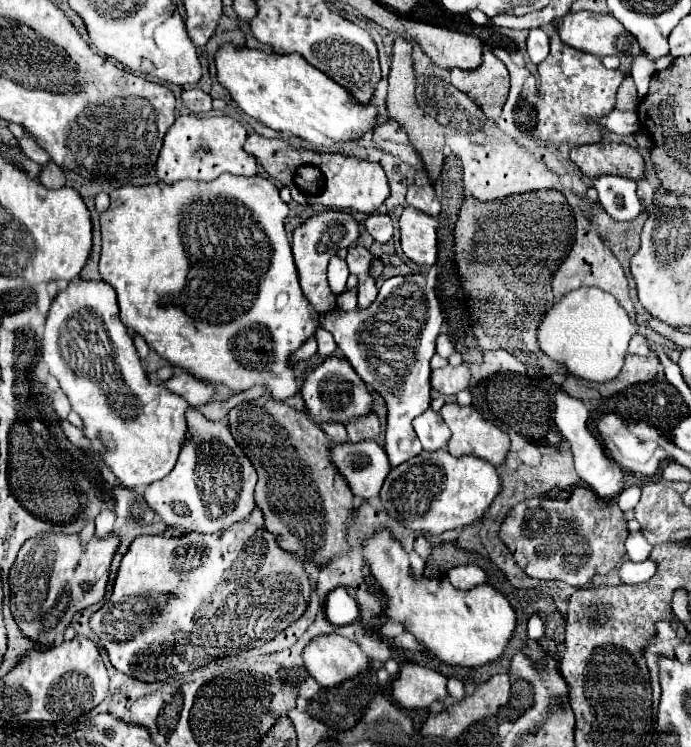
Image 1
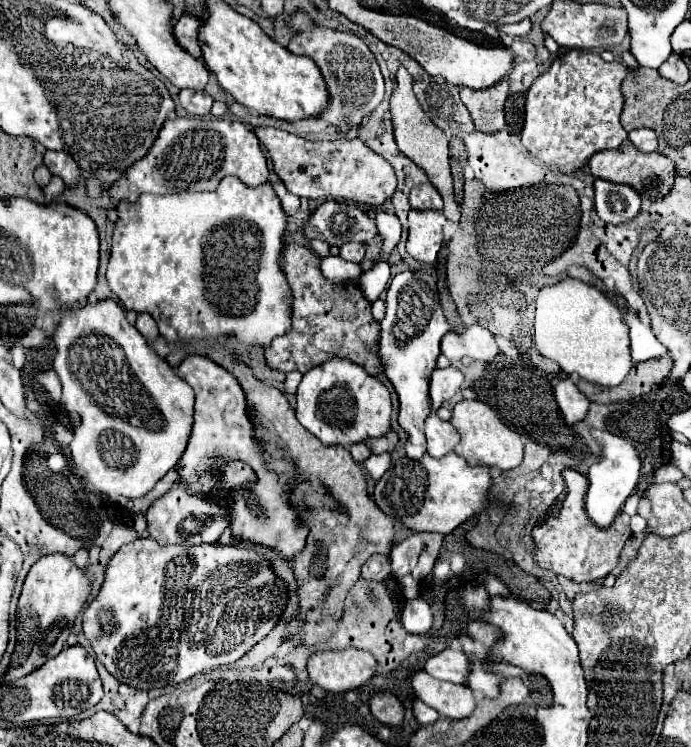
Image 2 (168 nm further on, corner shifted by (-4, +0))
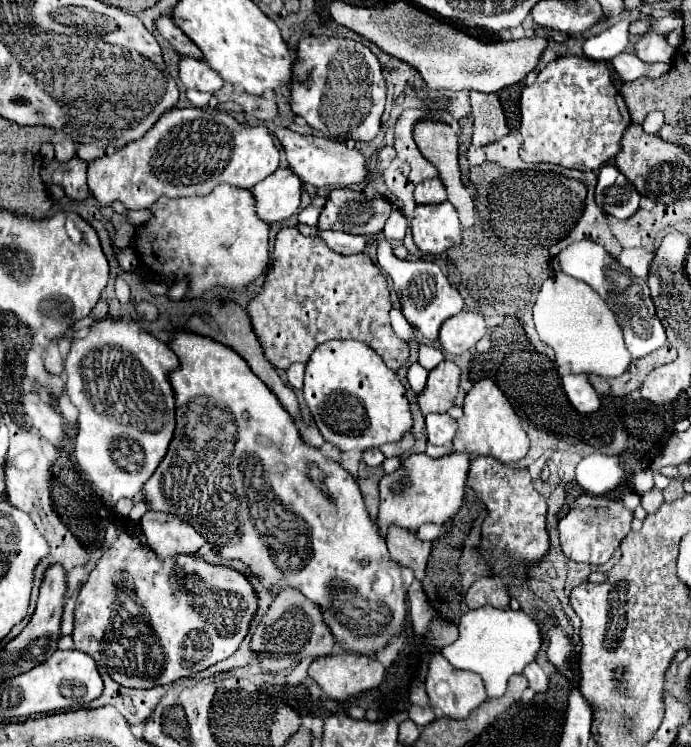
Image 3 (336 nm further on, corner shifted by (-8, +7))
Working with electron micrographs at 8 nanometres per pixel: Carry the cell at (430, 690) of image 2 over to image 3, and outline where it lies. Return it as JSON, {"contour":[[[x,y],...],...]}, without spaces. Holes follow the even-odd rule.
{"contour":[[[432,650],[432,656],[430,656],[430,670],[426,676],[426,692],[428,692],[432,706],[442,716],[448,716],[454,720],[466,720],[466,716],[470,716],[470,712],[474,708],[478,708],[488,698],[482,678],[478,674],[462,672],[462,670],[454,668],[450,662],[446,662],[446,658],[438,650]]]}

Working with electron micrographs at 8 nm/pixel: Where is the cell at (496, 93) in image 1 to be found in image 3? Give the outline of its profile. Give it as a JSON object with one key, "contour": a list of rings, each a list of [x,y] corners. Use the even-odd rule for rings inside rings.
{"contour":[[[470,92],[474,112],[474,146],[488,146],[508,134],[508,124],[496,94]]]}

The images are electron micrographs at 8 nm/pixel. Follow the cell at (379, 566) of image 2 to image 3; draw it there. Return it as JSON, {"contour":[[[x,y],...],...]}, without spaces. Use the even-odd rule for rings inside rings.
{"contour":[[[452,452],[442,458],[430,458],[428,454],[410,454],[402,460],[402,466],[394,474],[386,474],[380,480],[380,506],[378,528],[386,536],[390,524],[416,532],[422,524],[444,524],[462,506],[466,474],[470,468],[470,454]]]}

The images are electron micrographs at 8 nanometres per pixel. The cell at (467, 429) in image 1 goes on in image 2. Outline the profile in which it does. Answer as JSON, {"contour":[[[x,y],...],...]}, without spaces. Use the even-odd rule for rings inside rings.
{"contour":[[[460,401],[460,403],[456,403],[456,407],[452,411],[450,423],[458,429],[458,433],[462,437],[454,451],[460,457],[464,457],[466,463],[498,467],[502,471],[516,469],[522,463],[522,449],[524,449],[522,437],[516,431],[508,429],[500,421],[500,417],[492,411],[490,405],[486,405],[482,401]]]}

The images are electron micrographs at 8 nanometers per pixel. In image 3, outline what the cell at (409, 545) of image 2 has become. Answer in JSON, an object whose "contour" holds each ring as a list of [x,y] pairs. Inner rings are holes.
{"contour":[[[424,524],[424,526],[416,532],[416,536],[418,536],[420,540],[434,540],[434,538],[438,538],[444,530],[446,530],[446,524]]]}

